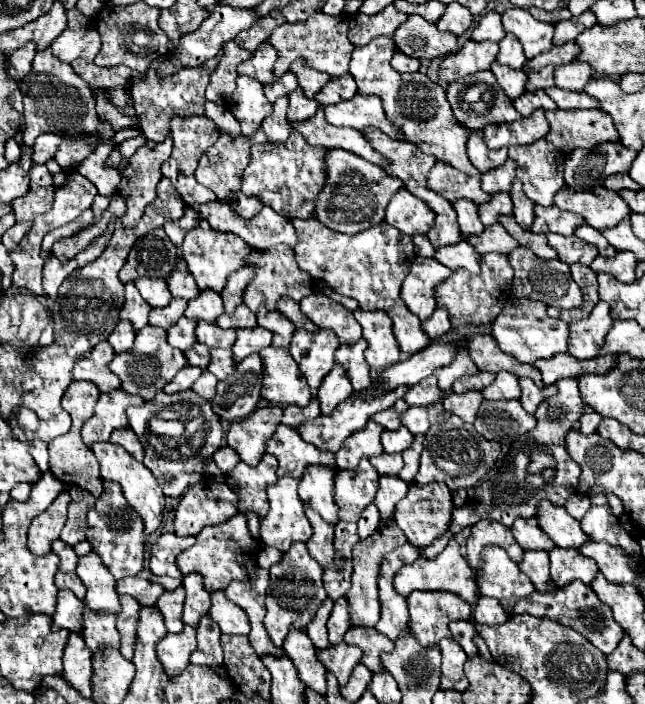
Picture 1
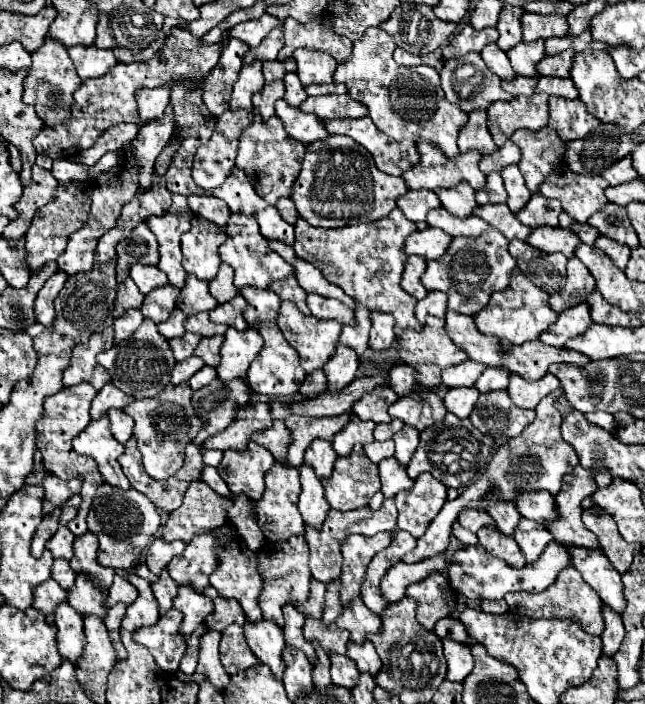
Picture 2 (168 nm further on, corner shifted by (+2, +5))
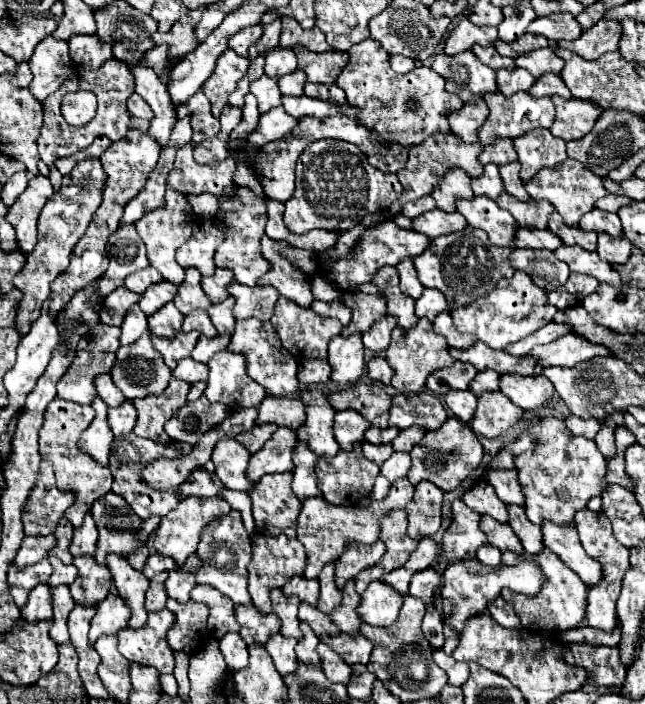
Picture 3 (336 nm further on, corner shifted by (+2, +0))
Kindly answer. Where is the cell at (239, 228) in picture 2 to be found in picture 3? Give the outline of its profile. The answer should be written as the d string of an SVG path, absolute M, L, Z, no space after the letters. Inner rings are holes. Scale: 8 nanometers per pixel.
M238 186L234 198L220 198L218 200L218 214L214 224L224 232L224 242L218 246L214 254L214 262L218 268L228 268L234 272L234 280L246 286L256 286L256 280L270 270L270 264L260 254L260 238L264 234L264 226L268 220L266 214L266 200L252 190Z

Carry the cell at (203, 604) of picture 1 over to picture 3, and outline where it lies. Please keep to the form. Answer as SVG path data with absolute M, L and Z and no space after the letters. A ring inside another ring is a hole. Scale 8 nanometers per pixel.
M168 600L166 608L176 616L174 626L168 630L166 640L172 650L180 650L186 654L198 652L206 644L206 618L208 618L208 606L198 602L176 602Z

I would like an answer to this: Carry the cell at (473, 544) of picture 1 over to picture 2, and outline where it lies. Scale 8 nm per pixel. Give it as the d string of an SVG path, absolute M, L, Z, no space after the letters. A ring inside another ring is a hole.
M466 509L466 511L462 511L460 517L458 517L458 521L460 521L460 525L462 525L464 529L468 529L468 531L472 531L472 533L476 533L480 527L486 527L486 525L496 527L496 525L494 525L494 519L492 519L486 511L476 511L476 509Z

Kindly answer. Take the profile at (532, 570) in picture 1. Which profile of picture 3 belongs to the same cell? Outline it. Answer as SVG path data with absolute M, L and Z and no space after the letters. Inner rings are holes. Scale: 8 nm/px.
M506 506L508 508L508 524L512 526L512 530L516 532L516 536L520 538L524 550L528 554L536 554L544 548L542 542L542 528L534 526L534 522L530 522L526 518L524 508L520 506Z

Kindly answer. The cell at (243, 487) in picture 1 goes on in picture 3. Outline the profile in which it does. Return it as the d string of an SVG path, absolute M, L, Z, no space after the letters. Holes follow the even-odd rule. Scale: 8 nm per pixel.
M228 438L220 440L214 446L214 454L210 460L216 466L214 474L220 478L220 482L226 488L242 490L242 492L250 492L254 488L252 482L246 478L250 452L244 450L236 440L228 440Z

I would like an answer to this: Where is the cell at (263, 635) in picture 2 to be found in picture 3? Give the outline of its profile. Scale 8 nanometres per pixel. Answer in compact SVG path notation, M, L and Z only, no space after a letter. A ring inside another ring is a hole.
M234 606L234 616L240 624L240 636L246 644L266 644L268 638L280 632L280 622L274 612L262 614L256 606Z

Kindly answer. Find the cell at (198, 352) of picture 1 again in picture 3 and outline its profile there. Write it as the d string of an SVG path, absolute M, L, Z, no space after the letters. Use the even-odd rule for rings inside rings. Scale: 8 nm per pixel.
M194 330L188 332L188 334L180 332L180 334L176 334L174 338L158 338L158 336L152 336L152 346L162 354L166 366L168 366L170 370L174 370L176 364L178 364L182 358L190 356L190 352L194 350L198 338L200 338L200 334L194 332Z

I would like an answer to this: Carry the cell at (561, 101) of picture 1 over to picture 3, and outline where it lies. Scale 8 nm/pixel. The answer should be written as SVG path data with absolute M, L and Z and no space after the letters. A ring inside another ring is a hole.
M546 74L546 76L538 78L528 92L530 92L530 96L534 96L534 98L554 96L554 94L560 94L562 98L572 98L570 90L568 90L566 84L562 82L562 78L556 76L556 74Z

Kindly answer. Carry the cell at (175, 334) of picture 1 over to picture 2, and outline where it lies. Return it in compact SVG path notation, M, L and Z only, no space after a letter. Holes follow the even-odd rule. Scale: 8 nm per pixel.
M174 309L172 315L170 315L170 319L158 325L158 331L160 331L166 339L182 337L182 333L186 331L186 329L184 329L184 323L186 323L186 315L184 315L180 309Z

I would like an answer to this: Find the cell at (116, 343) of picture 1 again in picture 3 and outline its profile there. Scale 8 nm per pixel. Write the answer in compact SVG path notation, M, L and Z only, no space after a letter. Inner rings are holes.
M134 304L134 306L128 310L128 314L126 314L126 318L124 318L124 324L122 324L122 344L132 344L132 342L136 342L136 340L142 336L142 332L146 332L146 328L148 328L146 314L142 314L140 306Z

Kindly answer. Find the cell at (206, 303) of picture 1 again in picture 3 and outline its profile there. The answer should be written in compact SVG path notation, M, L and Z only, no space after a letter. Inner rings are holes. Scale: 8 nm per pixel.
M186 268L186 278L178 286L178 294L174 298L174 304L182 314L188 314L194 308L208 310L208 306L212 304L200 286L200 278L202 278L202 274L198 274L198 270Z

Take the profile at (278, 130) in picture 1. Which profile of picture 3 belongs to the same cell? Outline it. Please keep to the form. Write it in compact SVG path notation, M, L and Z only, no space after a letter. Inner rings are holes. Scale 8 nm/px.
M262 74L262 78L254 80L250 84L250 92L258 98L258 110L264 114L270 108L276 108L282 104L282 94L278 90L276 78L270 78L266 74Z

